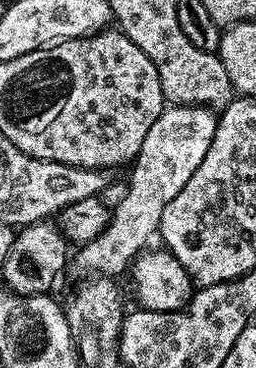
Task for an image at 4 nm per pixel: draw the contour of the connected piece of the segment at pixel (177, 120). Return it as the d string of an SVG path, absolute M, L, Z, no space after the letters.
M201 104L163 107L160 118L152 122L152 130L148 130L148 138L144 138L144 146L140 146L140 154L129 169L130 189L124 202L112 209L106 229L95 240L77 249L78 264L86 274L118 278L125 268L127 271L131 267L135 257L145 249L142 247L153 236L155 239L168 202L172 202L172 198L188 186L188 178L192 178L192 174L196 174L196 166L204 162L204 154L208 154L208 146L212 146L217 125L218 116Z

